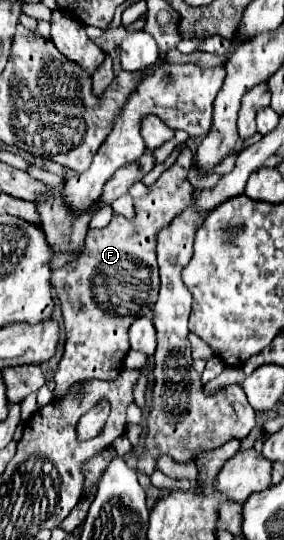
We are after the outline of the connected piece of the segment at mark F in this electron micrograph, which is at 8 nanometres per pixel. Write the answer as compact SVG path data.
M183 148L177 160L157 178L155 184L149 186L149 194L145 198L135 200L135 216L125 218L119 214L113 214L113 220L109 226L101 230L89 230L87 232L87 250L83 248L83 254L65 264L63 268L55 270L51 274L51 284L55 286L57 300L61 304L63 324L65 324L65 352L59 362L59 368L55 372L55 386L69 386L83 380L111 380L115 374L119 374L123 366L123 358L129 352L129 338L127 330L135 318L149 316L151 306L155 304L155 298L159 294L159 268L157 268L157 256L155 256L155 238L157 232L171 224L171 220L181 214L193 196L193 186L187 182L187 172L193 166L193 154L189 148Z

